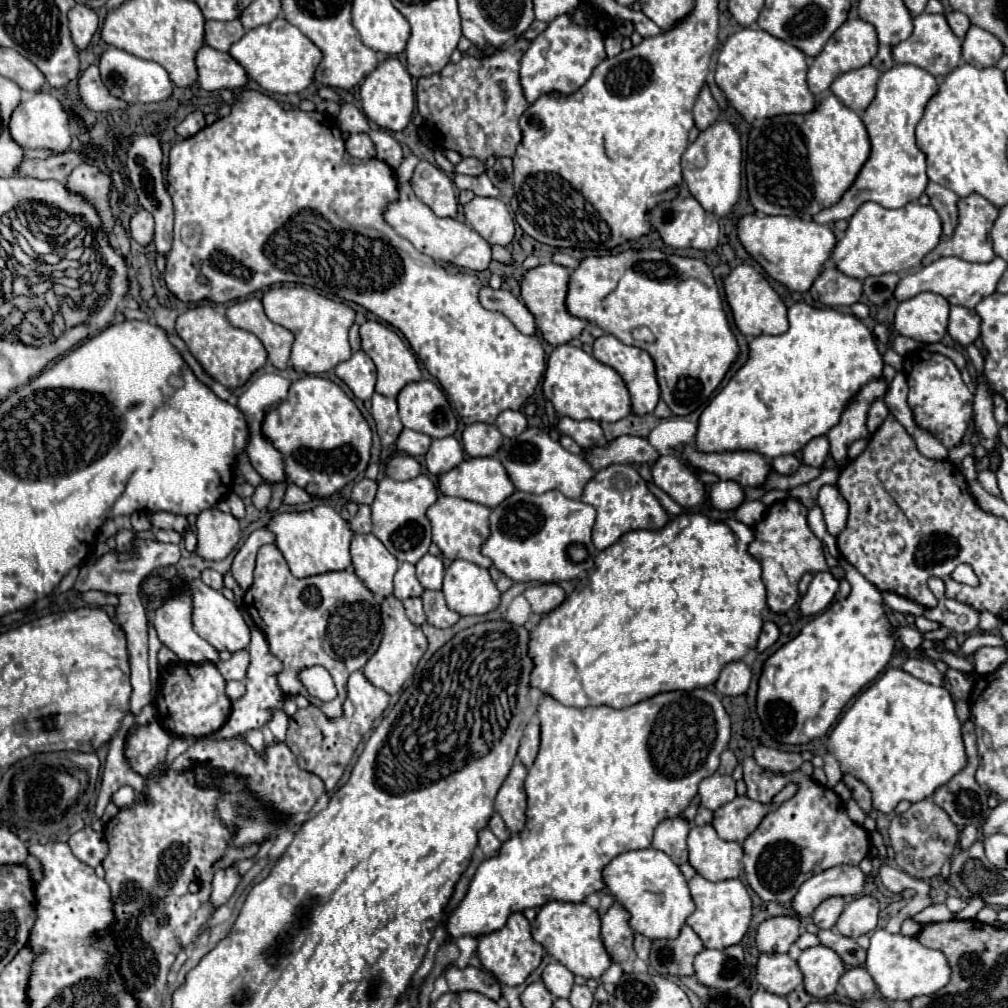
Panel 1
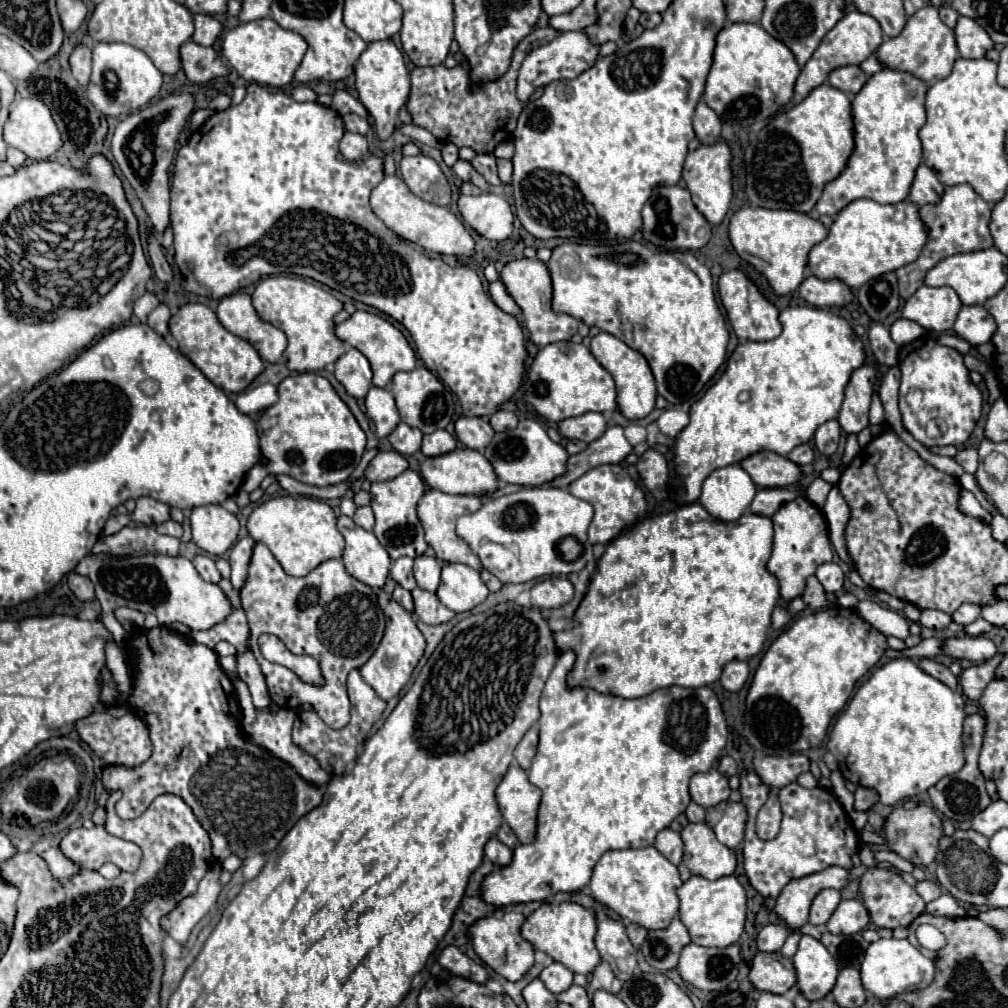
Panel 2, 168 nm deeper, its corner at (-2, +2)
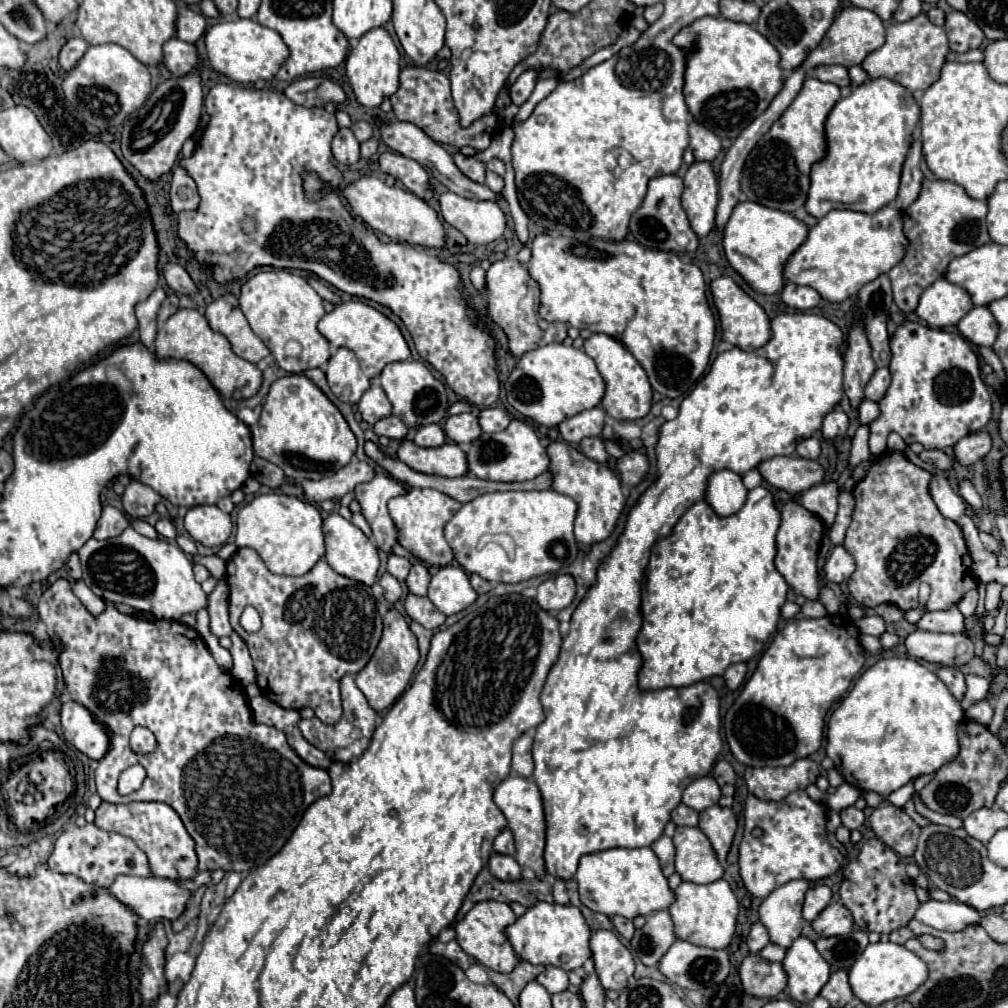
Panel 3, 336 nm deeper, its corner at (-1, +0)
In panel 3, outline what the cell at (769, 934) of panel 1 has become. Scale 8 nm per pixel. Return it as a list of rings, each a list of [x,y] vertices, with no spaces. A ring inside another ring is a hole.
[[[754,923],[750,927],[750,935],[748,935],[748,947],[752,953],[758,953],[762,947],[766,947],[770,943],[768,939],[768,931],[762,923]]]

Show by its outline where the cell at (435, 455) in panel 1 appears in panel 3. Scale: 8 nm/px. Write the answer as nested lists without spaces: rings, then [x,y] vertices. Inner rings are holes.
[[[430,423],[430,425],[420,427],[420,429],[416,431],[414,443],[420,445],[420,447],[438,447],[438,445],[446,443],[446,435],[444,435],[444,431],[442,431],[440,425]]]

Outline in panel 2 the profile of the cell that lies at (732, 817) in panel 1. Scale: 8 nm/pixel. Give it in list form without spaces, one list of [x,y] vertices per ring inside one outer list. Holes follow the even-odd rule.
[[[723,801],[707,809],[705,823],[715,831],[717,839],[723,845],[735,849],[743,841],[743,831],[747,825],[747,809],[743,803]]]

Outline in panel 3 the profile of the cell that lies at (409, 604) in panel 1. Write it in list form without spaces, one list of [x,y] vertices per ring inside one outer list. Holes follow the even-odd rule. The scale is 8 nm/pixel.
[[[384,573],[378,583],[384,587],[384,597],[390,601],[390,603],[396,603],[402,595],[402,585],[390,575],[390,573]]]

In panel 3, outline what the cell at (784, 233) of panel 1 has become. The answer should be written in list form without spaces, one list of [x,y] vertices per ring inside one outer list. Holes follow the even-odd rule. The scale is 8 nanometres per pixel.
[[[742,201],[734,207],[726,227],[724,227],[724,253],[730,267],[742,275],[742,279],[756,293],[778,293],[784,285],[784,263],[788,257],[806,241],[808,227],[798,221],[792,213],[762,207],[754,201]]]

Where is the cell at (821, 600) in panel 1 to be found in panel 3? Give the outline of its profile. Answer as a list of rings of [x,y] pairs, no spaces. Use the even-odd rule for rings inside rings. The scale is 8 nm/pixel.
[[[836,545],[826,561],[826,579],[830,583],[842,583],[848,581],[850,575],[854,573],[854,557],[844,549],[844,545]]]

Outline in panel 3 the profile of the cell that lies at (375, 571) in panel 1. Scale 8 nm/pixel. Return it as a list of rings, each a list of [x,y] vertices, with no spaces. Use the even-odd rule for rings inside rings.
[[[330,513],[324,517],[324,543],[326,543],[326,551],[324,551],[324,559],[328,561],[328,565],[354,581],[372,585],[378,579],[378,567],[380,567],[380,559],[378,559],[378,551],[376,545],[358,529],[354,527],[350,521],[346,521],[344,517],[340,517],[338,513]]]

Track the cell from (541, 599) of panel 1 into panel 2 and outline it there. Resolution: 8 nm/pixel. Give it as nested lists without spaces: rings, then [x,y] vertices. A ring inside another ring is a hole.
[[[553,577],[537,583],[531,589],[531,605],[539,609],[553,609],[569,603],[573,597],[573,585],[565,577]]]

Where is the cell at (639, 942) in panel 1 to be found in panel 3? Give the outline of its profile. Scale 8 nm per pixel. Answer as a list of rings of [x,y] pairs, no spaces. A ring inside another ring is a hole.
[[[614,915],[614,917],[612,917],[612,925],[614,925],[614,929],[616,929],[624,939],[632,939],[632,935],[634,935],[634,925],[632,925],[630,919],[620,917],[620,915]]]

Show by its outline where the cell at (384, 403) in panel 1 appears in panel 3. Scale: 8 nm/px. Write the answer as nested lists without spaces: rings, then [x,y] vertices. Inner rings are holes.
[[[372,383],[370,389],[358,401],[358,411],[364,421],[374,425],[378,419],[388,417],[392,413],[392,405],[390,405],[386,393],[382,391],[382,387],[378,383]]]

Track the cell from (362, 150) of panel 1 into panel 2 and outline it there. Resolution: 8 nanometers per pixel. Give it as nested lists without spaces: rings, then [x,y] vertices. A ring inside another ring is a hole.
[[[345,131],[341,143],[339,143],[339,149],[343,153],[343,157],[347,161],[361,161],[367,151],[369,151],[369,145],[367,145],[367,137],[365,135],[359,135],[359,133],[351,133],[351,131]]]

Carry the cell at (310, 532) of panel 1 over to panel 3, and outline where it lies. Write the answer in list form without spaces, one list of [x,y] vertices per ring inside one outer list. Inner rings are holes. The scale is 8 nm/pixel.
[[[258,495],[238,511],[236,545],[254,549],[276,575],[304,575],[324,557],[322,515],[316,505],[292,495]]]

